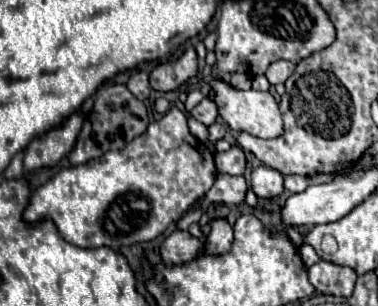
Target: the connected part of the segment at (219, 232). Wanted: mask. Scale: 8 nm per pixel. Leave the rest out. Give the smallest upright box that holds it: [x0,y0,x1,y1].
[204,218,232,254]

